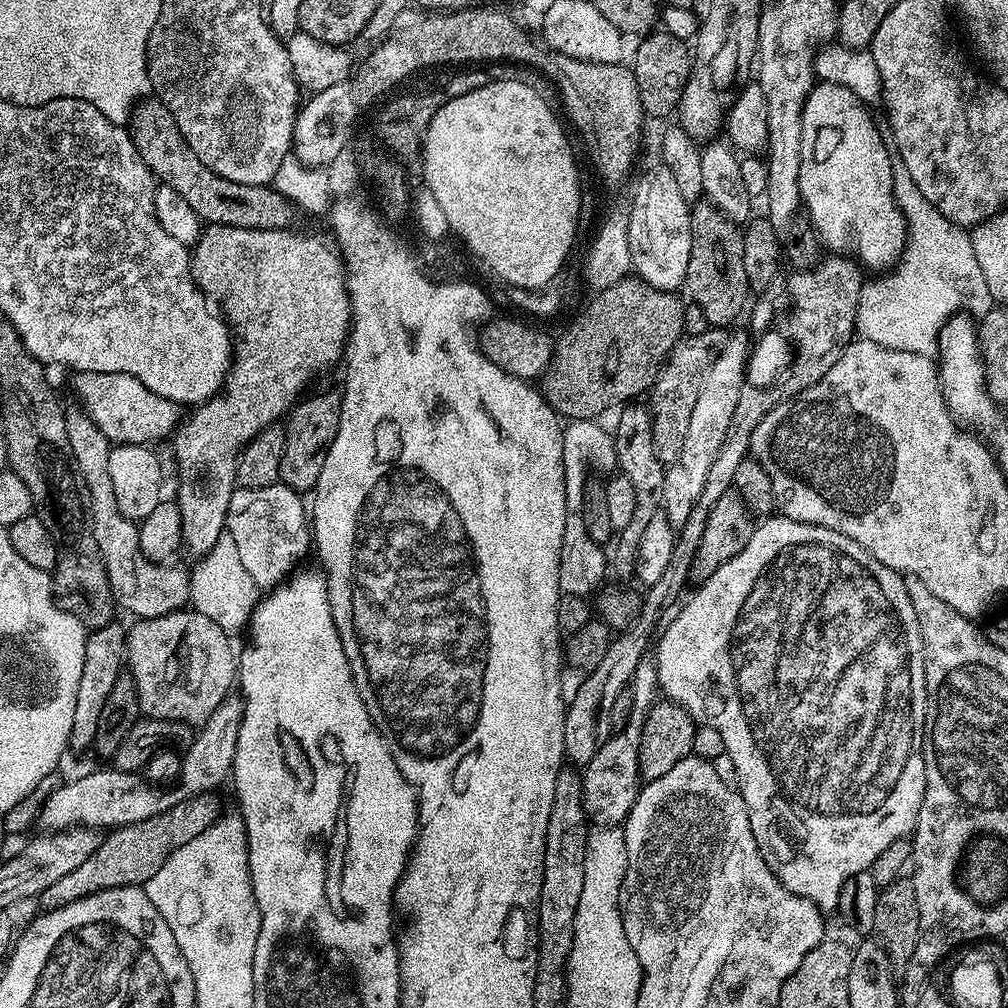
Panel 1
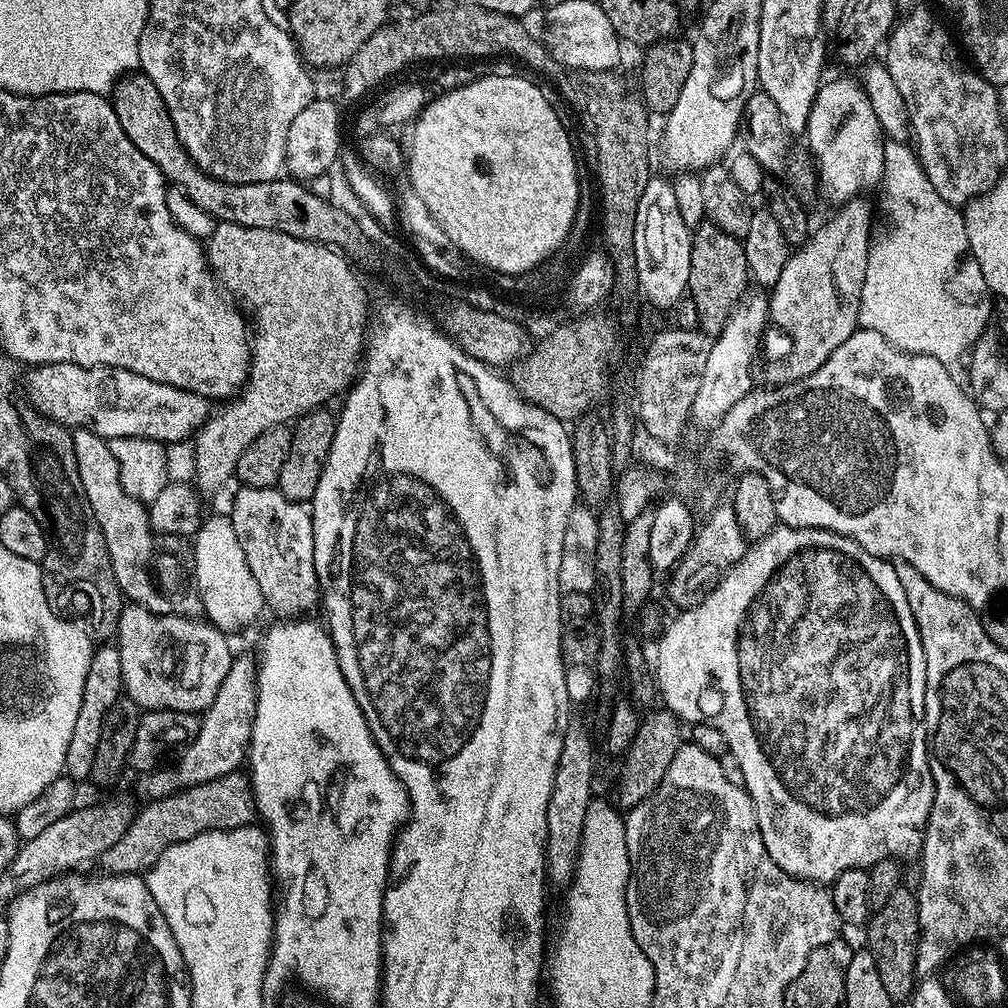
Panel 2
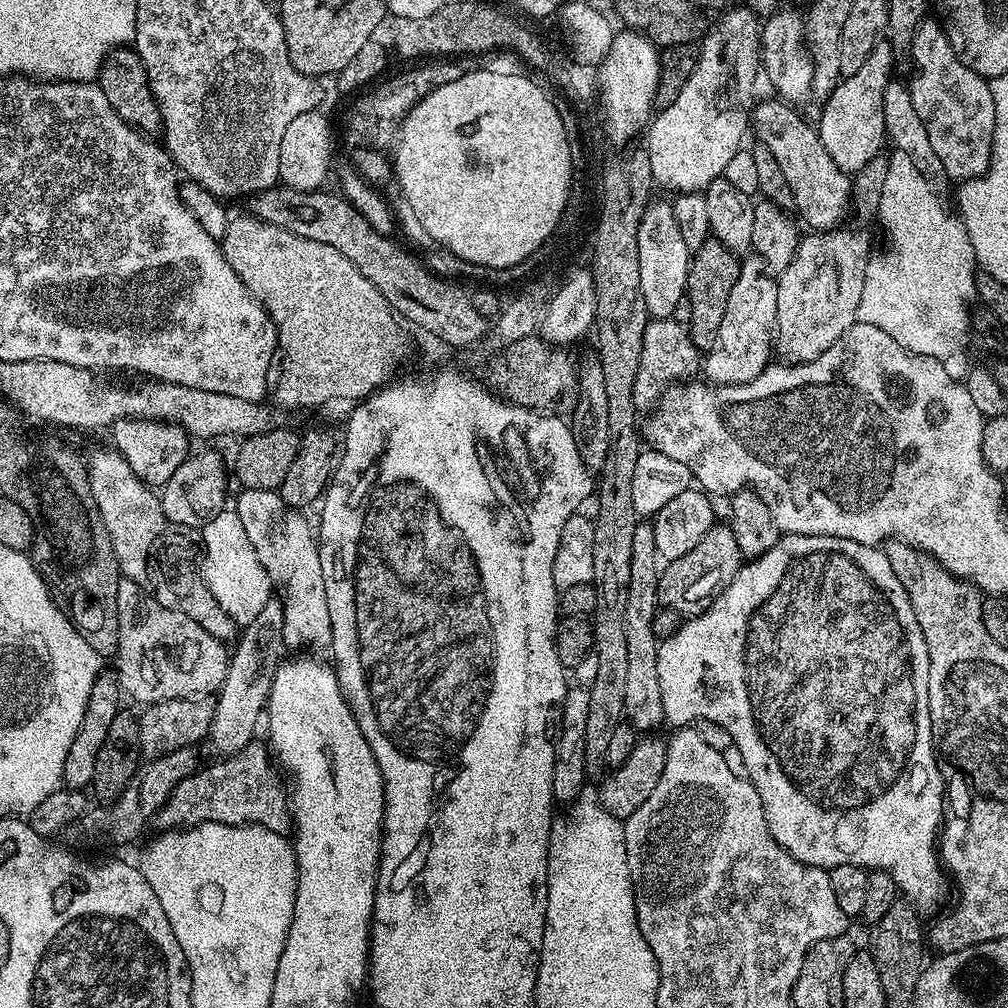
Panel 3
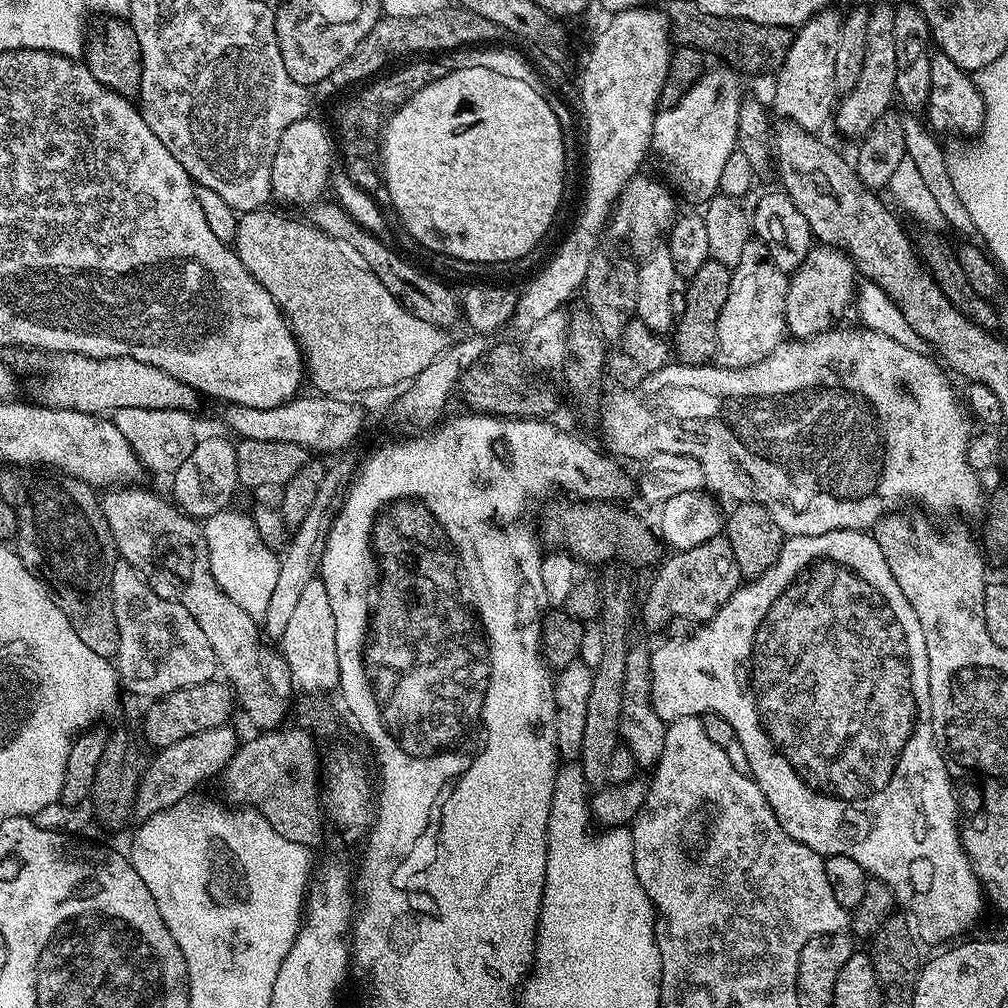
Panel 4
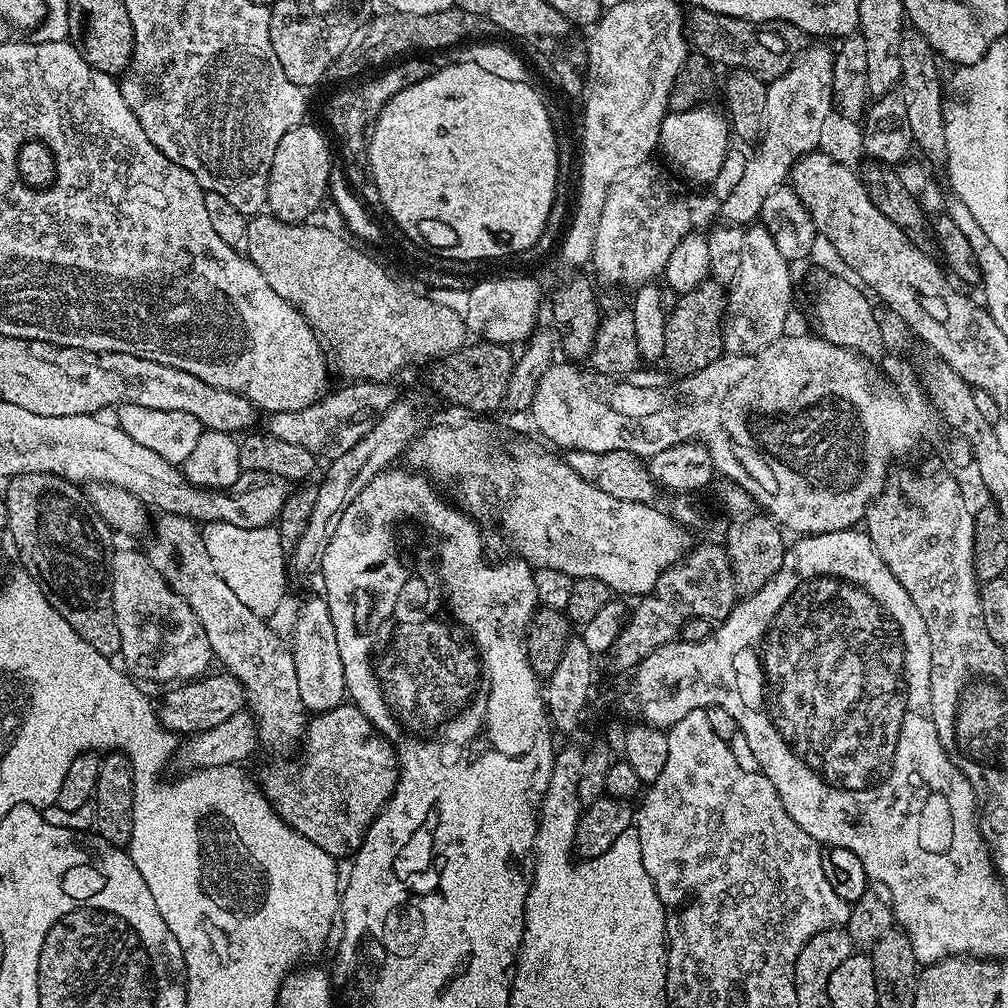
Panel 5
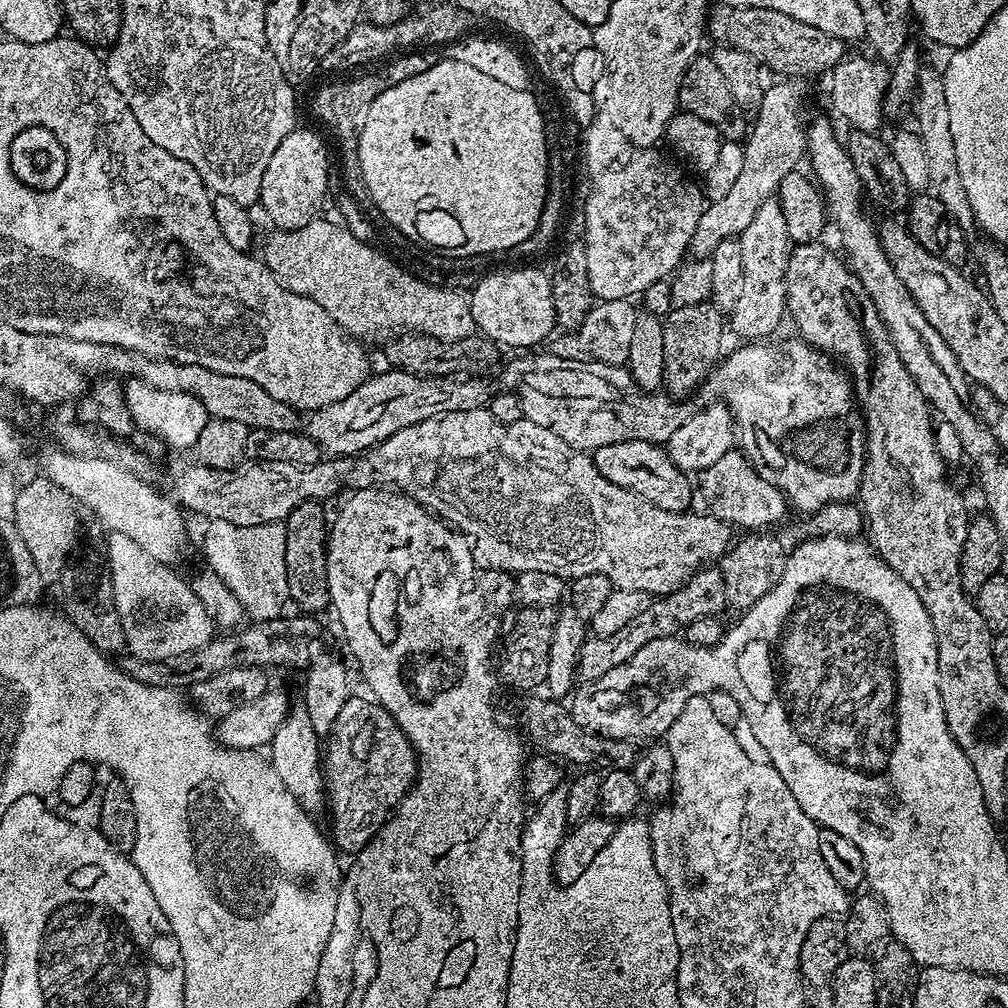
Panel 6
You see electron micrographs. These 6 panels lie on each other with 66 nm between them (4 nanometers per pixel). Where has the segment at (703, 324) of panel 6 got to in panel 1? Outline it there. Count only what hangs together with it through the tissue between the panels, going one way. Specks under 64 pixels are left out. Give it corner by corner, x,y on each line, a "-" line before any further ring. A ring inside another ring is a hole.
697,202
691,205
692,249
690,262
686,266
686,292
702,306
709,325
732,324
740,316
744,303
750,297
746,266
742,266
742,242
744,233
741,225
722,214
710,203

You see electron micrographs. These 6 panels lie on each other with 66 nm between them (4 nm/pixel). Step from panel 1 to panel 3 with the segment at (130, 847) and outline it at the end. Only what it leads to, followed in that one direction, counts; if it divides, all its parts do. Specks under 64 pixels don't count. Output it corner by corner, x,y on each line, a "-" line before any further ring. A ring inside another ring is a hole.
247,744
241,752
217,759
217,764
201,767
182,778
155,814
157,829
195,828
197,824
261,824
272,832
287,833
287,828
289,831
293,827
290,800
285,785
283,788
276,781
277,769
269,749
261,744

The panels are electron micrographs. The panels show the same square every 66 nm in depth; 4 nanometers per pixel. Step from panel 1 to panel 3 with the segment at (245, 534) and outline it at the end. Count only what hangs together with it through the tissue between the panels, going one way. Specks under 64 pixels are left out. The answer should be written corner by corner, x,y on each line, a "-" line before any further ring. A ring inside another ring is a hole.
244,488
234,504
234,510
266,570
268,579
278,589
284,601
284,642
292,644
332,643
330,606
326,606
326,578
322,578
320,549
314,528
308,525
303,511
292,508
276,490

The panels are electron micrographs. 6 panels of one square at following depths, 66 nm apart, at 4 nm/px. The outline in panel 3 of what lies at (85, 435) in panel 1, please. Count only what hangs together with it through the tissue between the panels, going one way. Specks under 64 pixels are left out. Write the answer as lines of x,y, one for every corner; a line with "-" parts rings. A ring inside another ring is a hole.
107,451
86,456
86,467
90,494
94,494
106,534
110,534
123,579
133,580
160,607
178,610
186,614
186,618
194,618
206,634
225,642
231,641
238,628
226,610
218,606
214,594
210,594
206,586
198,563
197,533
170,522
162,510
159,495
134,475
126,458
122,458
119,452

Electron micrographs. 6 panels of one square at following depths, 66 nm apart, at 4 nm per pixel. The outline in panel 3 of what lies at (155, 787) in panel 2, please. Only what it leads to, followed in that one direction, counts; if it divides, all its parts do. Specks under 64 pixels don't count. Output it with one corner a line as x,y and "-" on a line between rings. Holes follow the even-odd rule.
283,599
268,600
266,606
262,606
258,618
243,625
235,644
236,649
233,647
230,652
226,678
214,700
213,724
206,737
207,743
212,743
213,750
217,752
215,755
220,758
241,752
247,744
257,739
256,727
259,724
261,727
262,717
266,712
268,695
272,689
272,676
282,660
280,651
285,651
286,648

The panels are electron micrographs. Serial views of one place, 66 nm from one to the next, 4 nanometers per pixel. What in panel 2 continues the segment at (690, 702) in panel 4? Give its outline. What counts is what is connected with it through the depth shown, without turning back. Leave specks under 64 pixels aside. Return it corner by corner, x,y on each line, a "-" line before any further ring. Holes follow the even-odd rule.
777,526
766,538
755,541
745,552
744,557
731,569
725,571
716,583
712,584
703,596
691,608
683,609
679,614
673,615
668,621
666,630
655,641
656,660
654,656
654,683
659,699
664,699
663,707
672,712
685,725
709,724
718,730
722,730
728,743
728,751
738,760
744,777
743,788
748,792
752,800
754,814
758,822
758,830
762,834
762,842
766,846
766,854
778,862
778,866
786,874
795,876
797,880
810,880
813,884
821,886
831,885
838,874
842,874
851,868
869,869
880,860
889,858
901,858
919,853
924,845
924,827
928,824
930,806
934,802
934,778
930,774
930,762
928,761
928,735
924,725
924,699
926,698
926,658
922,654
922,642
918,634
918,626
914,622
914,614
910,614
910,602
906,602
906,594
902,590
902,582
898,582
895,563
889,562
883,556
875,556
866,551
858,542
854,542
845,536
839,536
836,532
827,532
821,528
790,528

